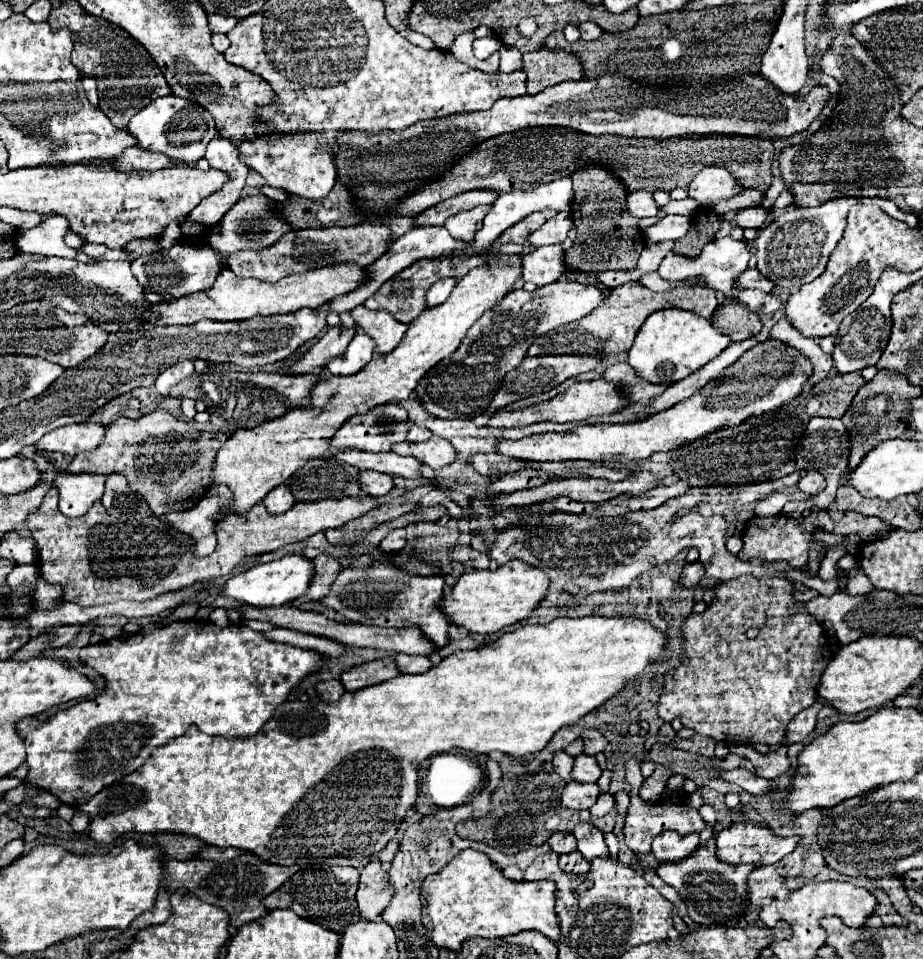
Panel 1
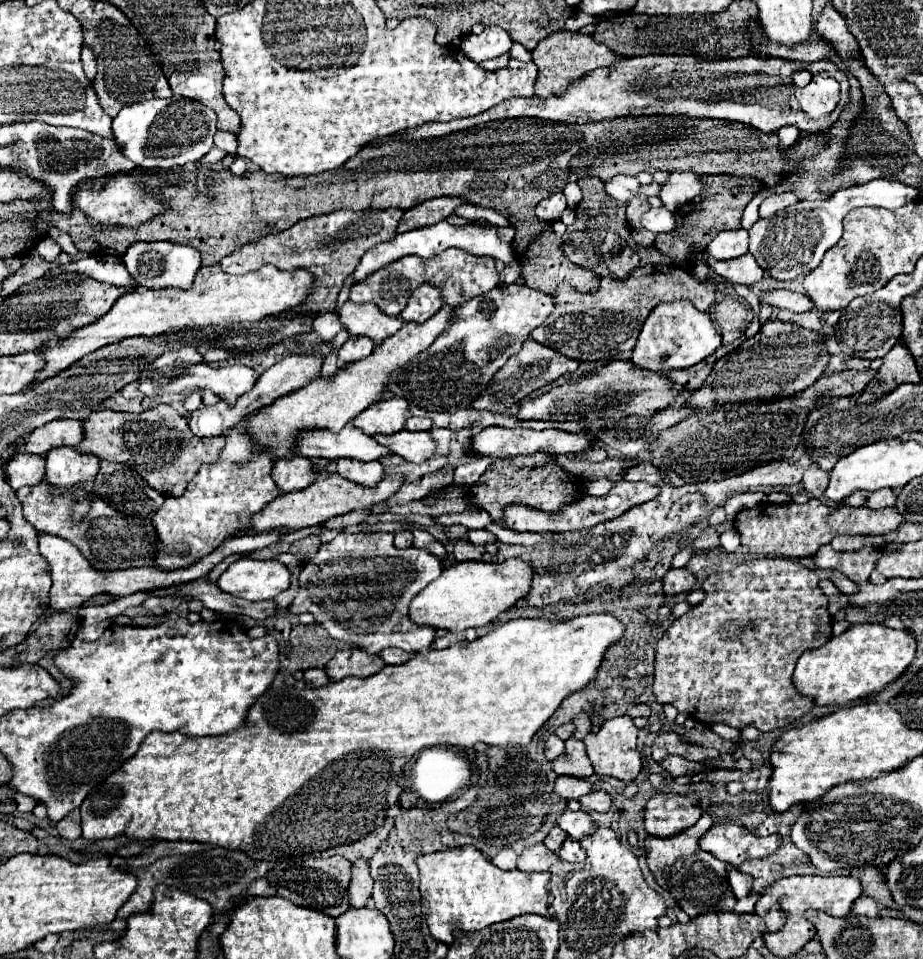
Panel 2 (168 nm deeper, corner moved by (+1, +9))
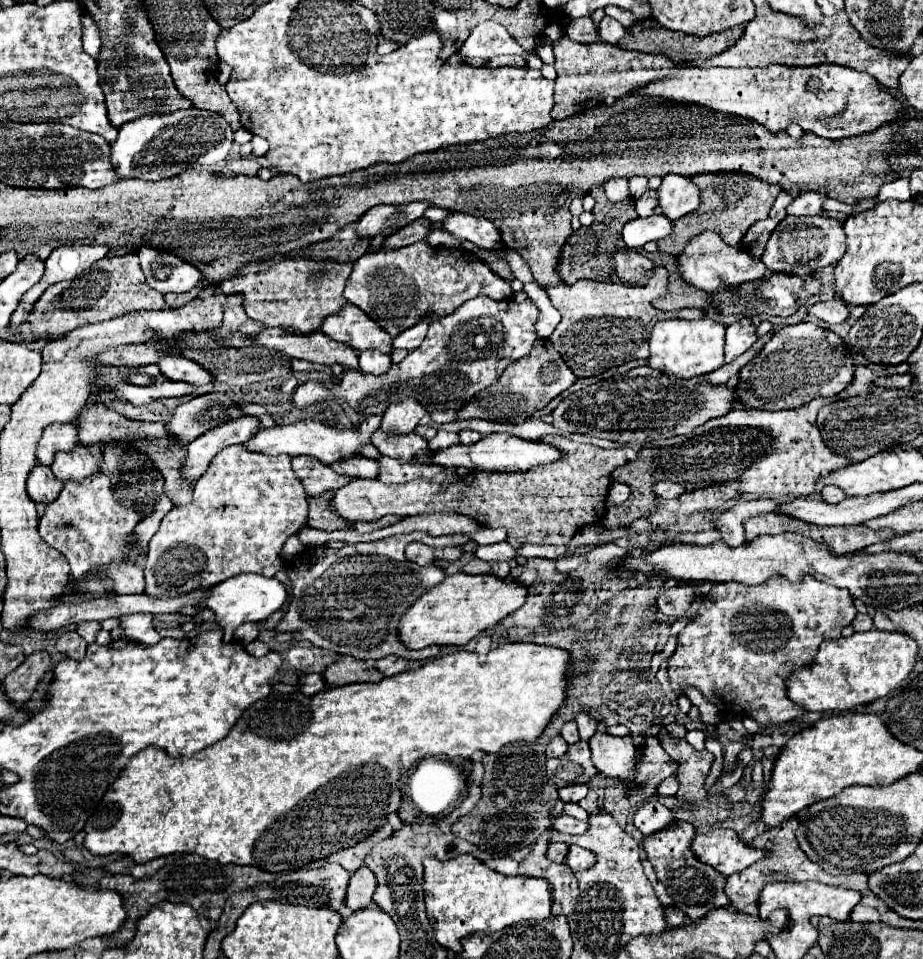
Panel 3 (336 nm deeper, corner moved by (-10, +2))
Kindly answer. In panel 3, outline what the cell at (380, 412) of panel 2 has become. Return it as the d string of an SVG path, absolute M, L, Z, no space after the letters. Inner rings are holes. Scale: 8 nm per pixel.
M403 399L387 407L381 429L383 431L395 431L395 433L409 433L413 431L421 419L427 415L427 409L417 399Z

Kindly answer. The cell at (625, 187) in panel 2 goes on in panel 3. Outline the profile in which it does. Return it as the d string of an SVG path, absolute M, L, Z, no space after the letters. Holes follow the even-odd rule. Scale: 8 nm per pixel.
M611 177L609 181L603 183L603 189L605 189L605 195L607 195L611 201L623 201L623 199L629 197L627 179L621 179L621 177Z

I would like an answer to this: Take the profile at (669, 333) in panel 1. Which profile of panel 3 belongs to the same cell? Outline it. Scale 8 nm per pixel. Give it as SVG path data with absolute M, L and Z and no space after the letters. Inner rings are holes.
M703 317L699 321L683 321L683 319L667 319L659 321L653 327L651 339L651 357L649 367L677 377L677 379L689 379L707 375L723 365L723 345L725 345L725 327L709 317Z

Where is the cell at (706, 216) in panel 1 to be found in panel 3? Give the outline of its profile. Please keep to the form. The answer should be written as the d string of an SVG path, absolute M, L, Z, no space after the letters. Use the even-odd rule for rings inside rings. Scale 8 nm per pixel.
M737 171L693 175L691 181L701 191L701 205L695 211L687 213L687 217L681 217L679 221L673 221L671 235L657 241L657 249L661 253L679 255L679 251L683 251L683 245L687 245L687 241L691 241L691 237L695 237L695 233L703 233L703 231L719 231L721 239L727 245L739 247L741 239L743 239L743 233L747 233L747 229L755 221L769 217L771 205L773 205L775 197L781 193L779 185L771 185L771 183L761 181L759 177L753 177L753 175L747 175L747 173L737 173Z

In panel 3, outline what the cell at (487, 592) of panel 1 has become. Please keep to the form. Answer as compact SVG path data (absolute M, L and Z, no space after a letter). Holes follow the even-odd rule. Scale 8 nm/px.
M463 571L445 577L443 583L425 591L401 617L397 635L407 649L423 649L429 645L465 647L475 635L495 627L503 617L517 611L527 601L523 585L505 583L491 575L465 575Z

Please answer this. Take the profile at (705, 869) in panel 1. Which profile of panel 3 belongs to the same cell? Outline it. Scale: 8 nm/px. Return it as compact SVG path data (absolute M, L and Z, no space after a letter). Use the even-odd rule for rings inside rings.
M675 821L667 829L661 829L659 833L651 833L643 839L643 849L647 853L647 859L651 861L657 879L667 887L667 893L673 899L673 905L681 909L691 921L701 919L713 909L727 907L727 895L723 893L725 877L721 873L715 873L709 865L703 865L697 861L697 857L691 853L691 839L695 837L695 829L691 823Z

